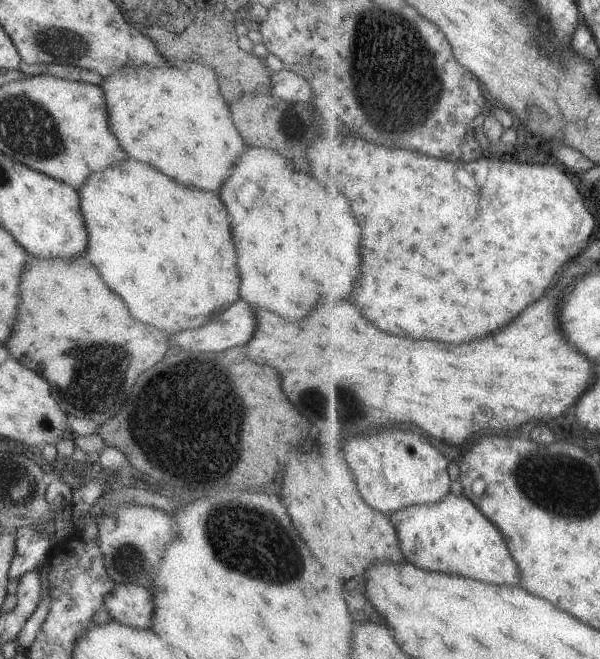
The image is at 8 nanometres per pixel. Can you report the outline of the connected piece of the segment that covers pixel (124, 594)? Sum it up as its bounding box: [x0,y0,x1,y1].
[103,583,152,628]

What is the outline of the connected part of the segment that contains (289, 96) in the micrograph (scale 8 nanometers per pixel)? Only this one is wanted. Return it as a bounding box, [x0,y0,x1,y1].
[270,70,312,104]

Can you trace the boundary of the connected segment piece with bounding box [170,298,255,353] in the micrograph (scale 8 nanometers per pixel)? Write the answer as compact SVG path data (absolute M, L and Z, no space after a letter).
M240 298L220 312L214 320L195 329L186 329L174 336L174 346L190 352L224 352L246 344L254 332L255 312L249 302Z

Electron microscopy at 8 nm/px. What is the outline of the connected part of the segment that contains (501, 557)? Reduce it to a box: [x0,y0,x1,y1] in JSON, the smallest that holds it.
[394,492,522,584]

